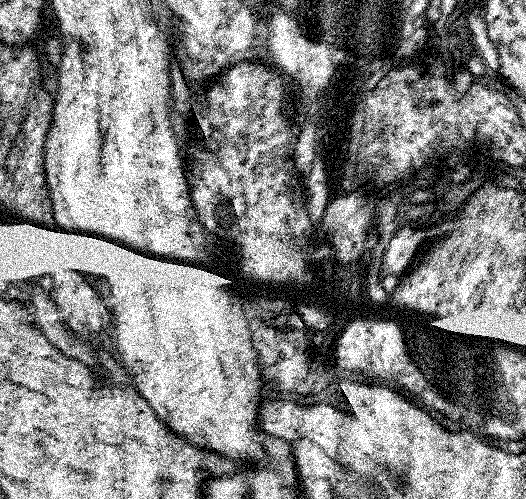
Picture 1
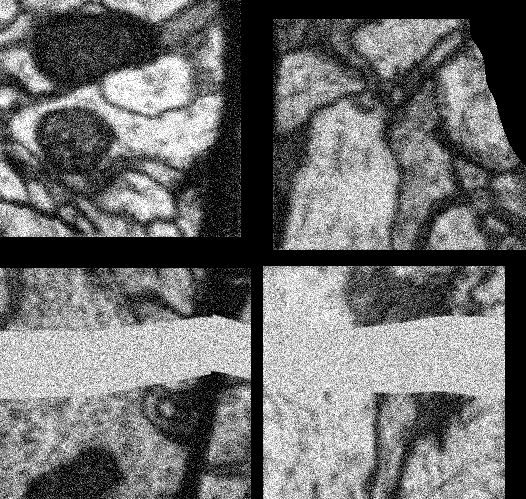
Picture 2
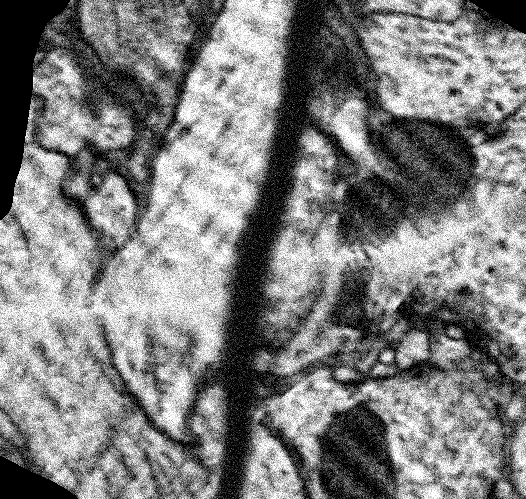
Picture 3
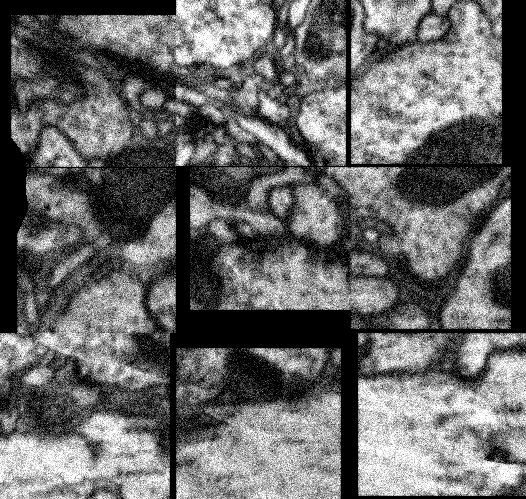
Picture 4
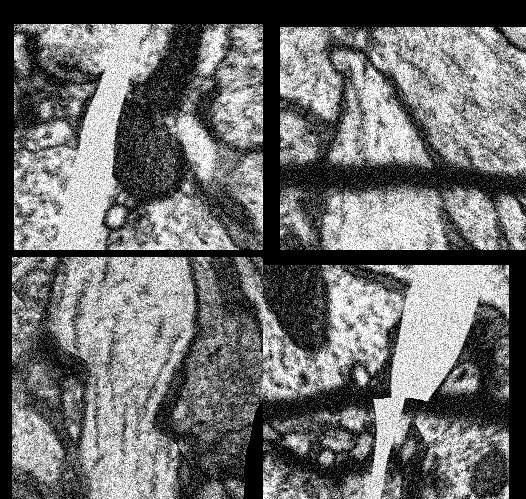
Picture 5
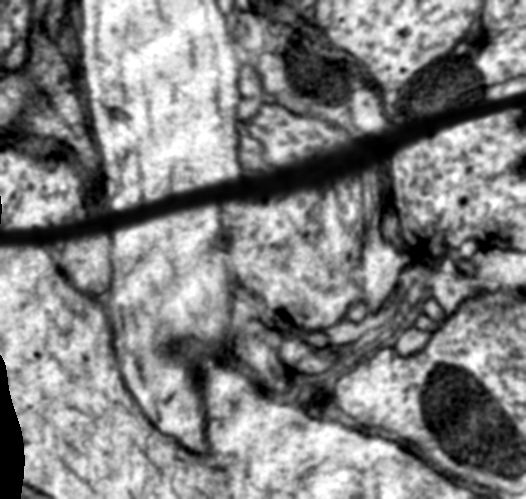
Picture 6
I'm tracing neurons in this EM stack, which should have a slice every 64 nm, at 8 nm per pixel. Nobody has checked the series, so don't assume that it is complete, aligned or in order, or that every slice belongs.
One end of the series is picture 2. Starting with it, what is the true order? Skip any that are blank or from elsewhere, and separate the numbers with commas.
2, 4, 1, 5, 3, 6

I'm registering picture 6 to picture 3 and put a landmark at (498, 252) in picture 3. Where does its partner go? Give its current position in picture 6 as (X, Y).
(485, 155)

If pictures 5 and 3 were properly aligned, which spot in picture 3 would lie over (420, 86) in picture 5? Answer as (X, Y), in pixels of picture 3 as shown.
(87, 374)

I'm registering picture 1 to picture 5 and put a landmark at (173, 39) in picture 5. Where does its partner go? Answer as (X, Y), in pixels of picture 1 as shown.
(347, 133)

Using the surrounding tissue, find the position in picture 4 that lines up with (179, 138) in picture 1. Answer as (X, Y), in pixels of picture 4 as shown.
(187, 420)

